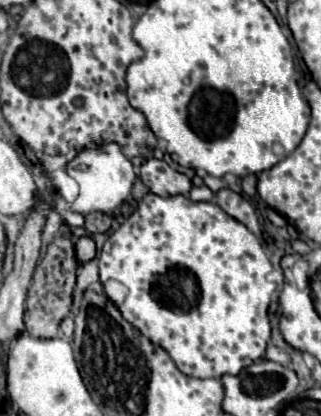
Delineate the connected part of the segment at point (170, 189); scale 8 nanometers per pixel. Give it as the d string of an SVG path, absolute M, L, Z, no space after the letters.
M150 158L140 166L140 180L158 196L188 196L192 188L192 182L184 174L172 170L164 160L156 158Z

